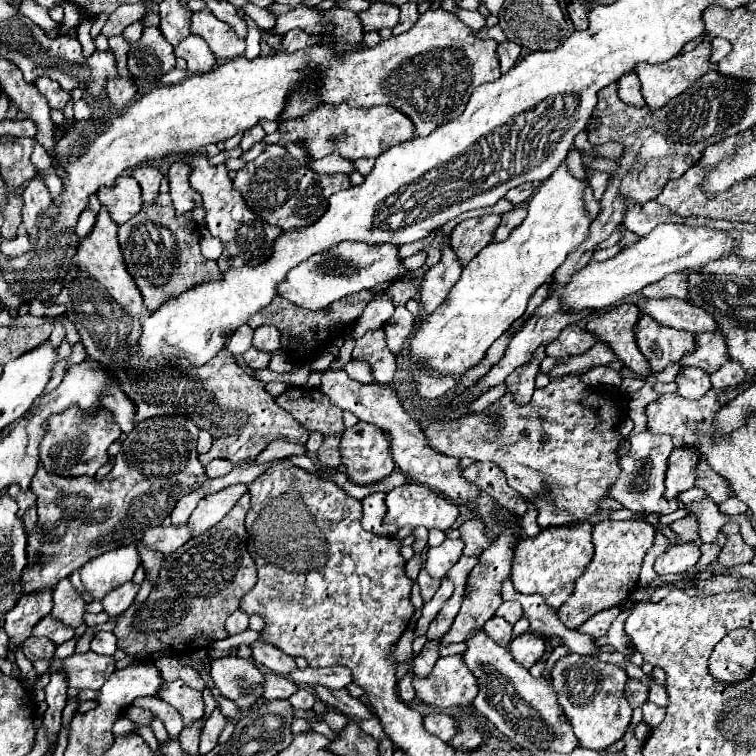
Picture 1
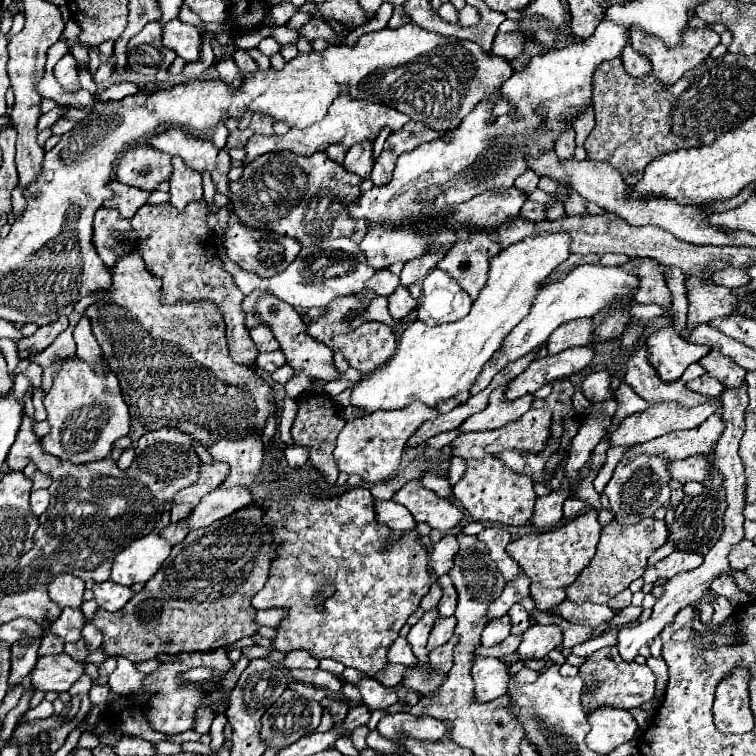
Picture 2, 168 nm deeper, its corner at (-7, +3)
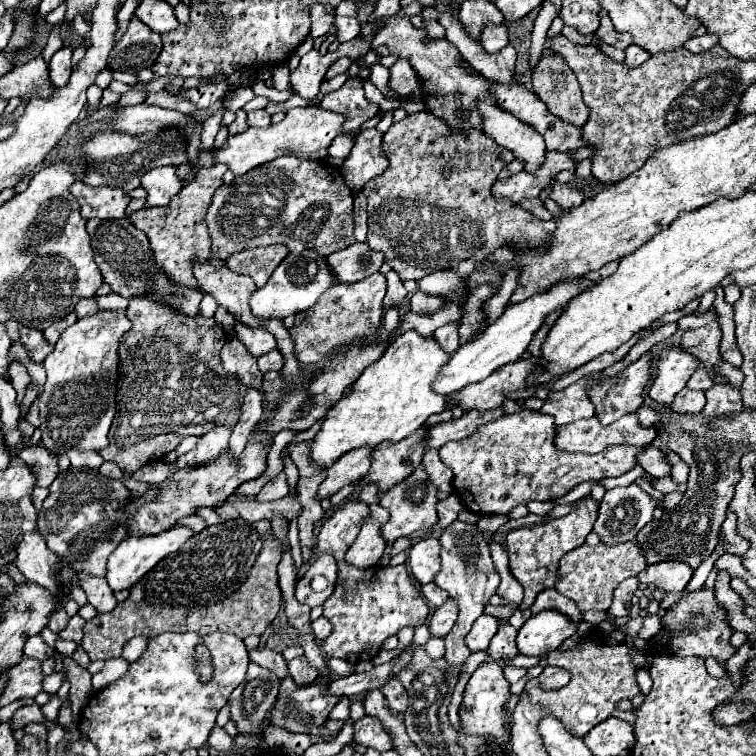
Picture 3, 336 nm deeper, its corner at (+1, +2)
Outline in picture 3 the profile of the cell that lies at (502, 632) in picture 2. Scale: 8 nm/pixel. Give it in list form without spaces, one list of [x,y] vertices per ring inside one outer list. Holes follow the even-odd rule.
[[[488,614],[480,616],[480,620],[476,620],[476,624],[472,626],[472,630],[466,636],[468,648],[472,652],[486,650],[488,644],[490,644],[490,640],[492,640],[492,636],[496,634],[496,630],[498,630],[498,618],[488,616]]]

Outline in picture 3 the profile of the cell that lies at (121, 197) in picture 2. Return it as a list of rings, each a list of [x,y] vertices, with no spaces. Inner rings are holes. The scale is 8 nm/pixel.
[[[84,182],[72,184],[70,190],[78,204],[80,204],[80,214],[90,220],[90,218],[100,218],[100,220],[118,220],[126,216],[126,208],[130,204],[130,196],[122,192],[120,188],[110,188],[110,186],[88,186]]]

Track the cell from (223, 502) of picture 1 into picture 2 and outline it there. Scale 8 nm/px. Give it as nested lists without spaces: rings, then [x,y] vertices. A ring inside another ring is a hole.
[[[256,431],[256,435],[246,435],[244,439],[238,441],[220,439],[216,443],[210,443],[208,453],[214,459],[230,465],[230,475],[224,481],[224,487],[250,487],[250,483],[258,477],[264,465],[262,431]]]

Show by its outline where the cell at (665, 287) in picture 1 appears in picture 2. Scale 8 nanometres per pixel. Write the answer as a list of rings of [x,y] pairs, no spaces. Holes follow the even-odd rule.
[[[698,277],[686,279],[688,289],[688,327],[698,327],[710,323],[718,317],[728,317],[738,313],[738,299],[728,287],[716,283],[704,283]]]

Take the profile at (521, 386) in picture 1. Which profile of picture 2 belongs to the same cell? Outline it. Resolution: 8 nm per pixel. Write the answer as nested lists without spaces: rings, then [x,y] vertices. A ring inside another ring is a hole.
[[[498,387],[496,391],[492,391],[490,401],[488,401],[488,407],[484,411],[468,417],[458,427],[458,431],[460,433],[468,433],[468,431],[490,431],[490,429],[498,429],[498,427],[504,427],[510,421],[520,419],[530,409],[532,395],[524,395],[524,397],[516,399],[516,401],[504,403],[502,401],[504,389],[506,387]]]

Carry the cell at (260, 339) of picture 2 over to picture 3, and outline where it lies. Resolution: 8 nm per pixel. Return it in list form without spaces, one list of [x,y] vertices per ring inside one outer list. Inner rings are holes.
[[[238,324],[236,326],[236,336],[248,348],[248,352],[256,358],[276,348],[276,340],[264,328],[248,328],[244,324]]]

